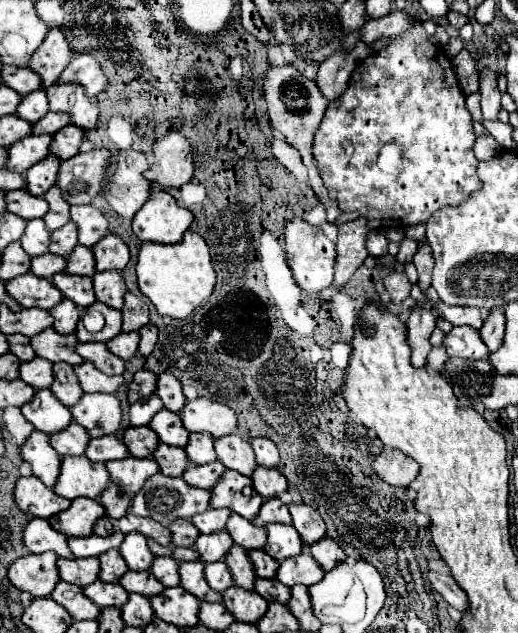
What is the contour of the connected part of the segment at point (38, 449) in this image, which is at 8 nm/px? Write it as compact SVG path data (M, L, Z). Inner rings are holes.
M34 430L22 446L22 458L32 464L34 476L38 476L46 486L56 486L56 478L60 476L60 456L52 450L48 434Z

